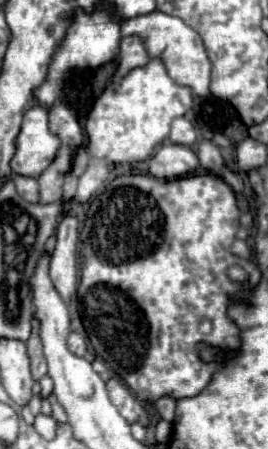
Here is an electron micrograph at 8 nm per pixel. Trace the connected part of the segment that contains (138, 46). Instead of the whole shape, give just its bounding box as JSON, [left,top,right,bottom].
[117,36,149,76]

